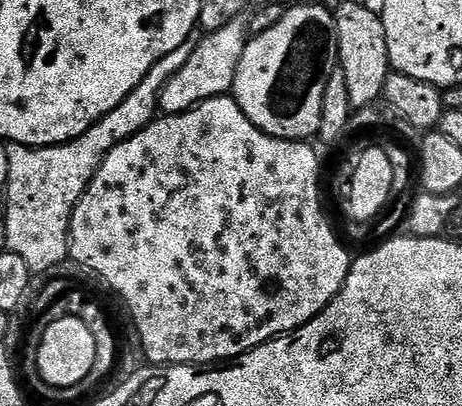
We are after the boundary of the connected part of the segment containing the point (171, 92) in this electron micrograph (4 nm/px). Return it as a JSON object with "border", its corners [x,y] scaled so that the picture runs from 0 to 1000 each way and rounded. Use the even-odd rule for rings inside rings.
{"border":[[[532,44],[506,47],[487,62],[487,71],[442,84],[431,99],[426,121],[374,180],[374,190],[353,214],[344,241],[344,273],[353,283],[390,283],[416,273],[431,254],[446,244],[470,244],[489,236],[509,212],[513,160],[522,160],[522,140],[539,103],[539,57]]]}

